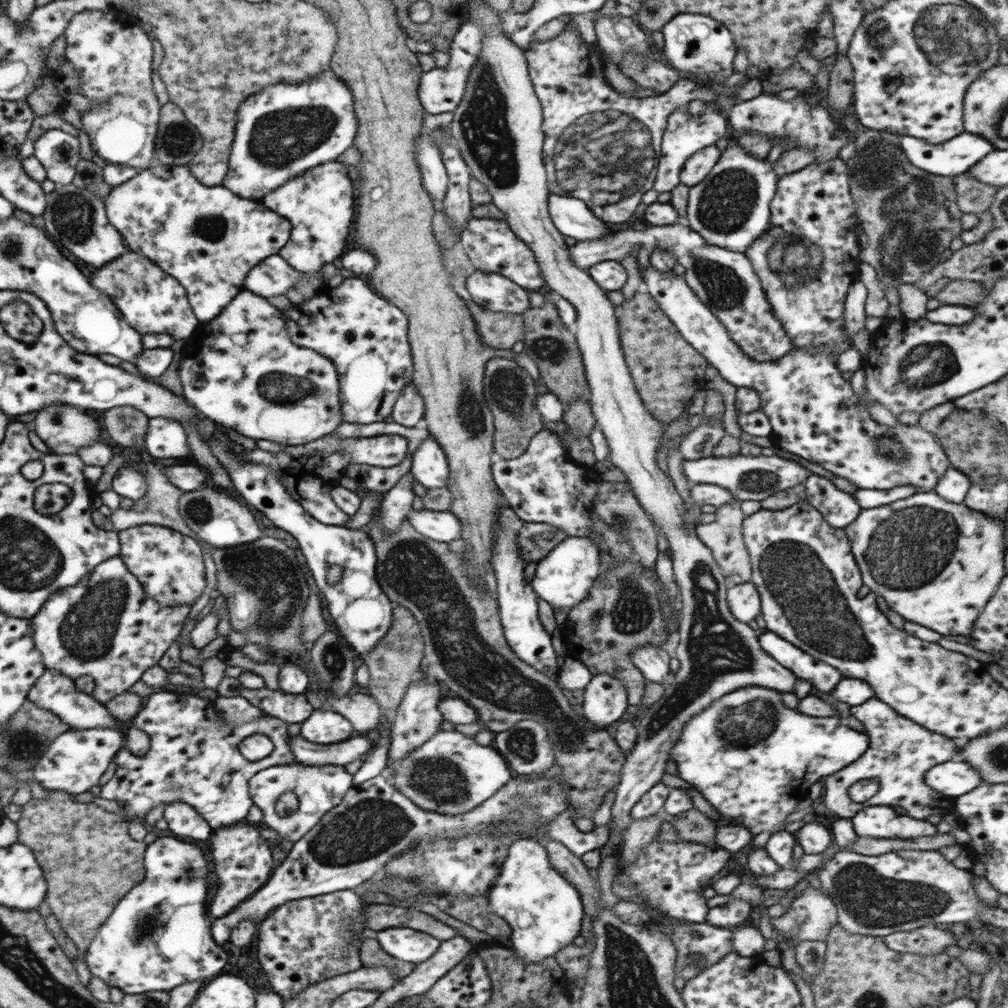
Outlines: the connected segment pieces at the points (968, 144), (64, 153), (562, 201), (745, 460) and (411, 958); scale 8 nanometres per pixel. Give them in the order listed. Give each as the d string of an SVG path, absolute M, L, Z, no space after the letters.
M964 131L962 134L943 142L942 144L930 144L927 140L899 135L899 143L906 158L919 170L932 174L934 179L956 177L966 173L977 162L980 162L995 146L982 135L973 135Z
M50 129L34 141L34 156L47 170L47 179L56 186L73 183L80 160L78 137L61 129Z
M548 194L548 212L552 223L564 236L579 243L604 239L615 234L614 230L601 222L582 200L575 197Z
M738 454L734 457L683 459L681 467L690 485L717 484L727 488L738 501L762 501L774 493L803 484L812 473L800 463L777 455L742 456Z
M388 928L375 932L374 938L390 956L414 964L428 960L441 943L441 940L412 928Z

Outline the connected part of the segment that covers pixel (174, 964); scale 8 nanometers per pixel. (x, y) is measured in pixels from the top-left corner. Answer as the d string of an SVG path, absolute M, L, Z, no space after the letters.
M158 837L147 845L146 875L143 882L132 888L115 907L113 914L103 926L83 956L92 975L104 980L109 987L120 988L125 994L142 994L170 990L181 984L195 980L215 978L224 966L233 959L234 953L227 946L214 944L210 936L210 918L208 918L208 856L196 842L186 844L177 837Z

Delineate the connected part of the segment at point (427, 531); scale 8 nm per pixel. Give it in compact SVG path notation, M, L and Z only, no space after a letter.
M428 509L409 510L407 518L411 525L426 538L436 542L452 542L461 538L461 522L450 512L436 512Z

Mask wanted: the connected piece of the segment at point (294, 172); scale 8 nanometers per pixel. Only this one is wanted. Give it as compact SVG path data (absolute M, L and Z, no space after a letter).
M332 70L298 84L270 84L258 91L256 96L250 95L248 104L240 108L240 124L235 124L236 148L231 148L232 172L228 172L228 180L223 181L223 186L246 200L262 201L268 192L284 186L288 180L319 164L336 161L355 142L359 124L353 104L349 86Z

